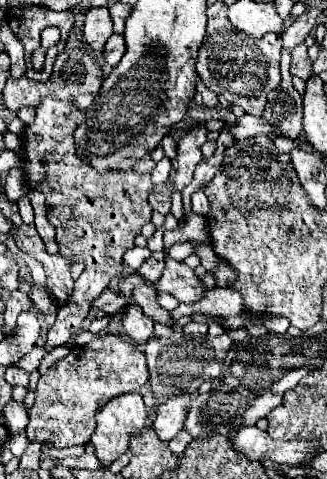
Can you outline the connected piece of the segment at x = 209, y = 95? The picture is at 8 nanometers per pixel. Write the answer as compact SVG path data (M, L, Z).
M201 80L197 82L197 92L203 96L203 104L205 106L217 106L219 104L217 94L213 90L209 90L209 88L205 88L205 84L201 84Z

